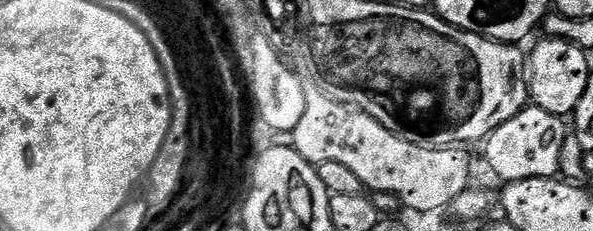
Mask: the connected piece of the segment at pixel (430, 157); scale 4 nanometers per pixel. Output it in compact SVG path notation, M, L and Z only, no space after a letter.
M323 91L310 92L306 99L306 111L299 125L291 132L291 147L303 159L307 159L314 167L321 165L342 165L353 177L358 177L366 190L377 193L397 193L397 197L409 209L417 213L437 213L440 209L447 210L465 189L470 188L469 157L461 147L433 149L429 145L416 145L383 127L371 115L350 105L331 99Z

